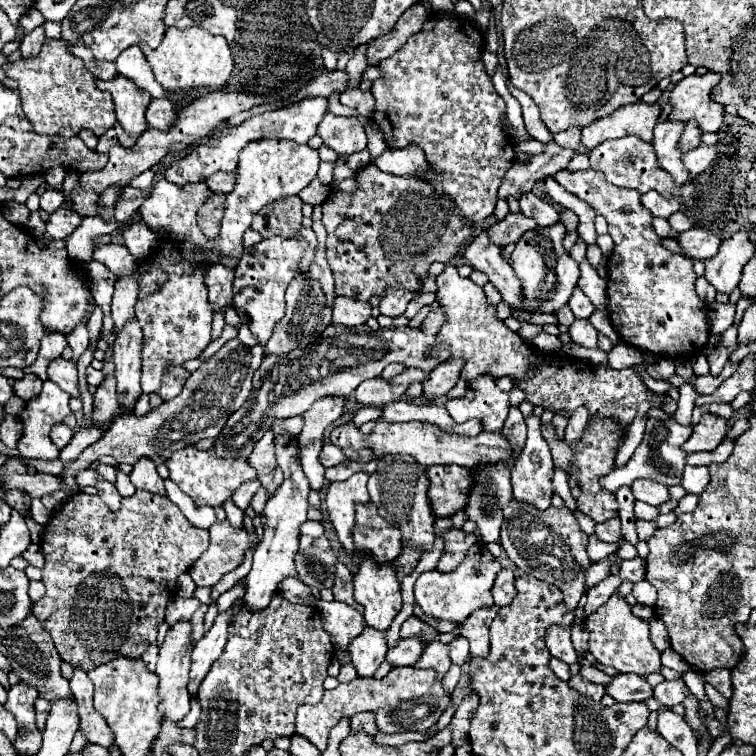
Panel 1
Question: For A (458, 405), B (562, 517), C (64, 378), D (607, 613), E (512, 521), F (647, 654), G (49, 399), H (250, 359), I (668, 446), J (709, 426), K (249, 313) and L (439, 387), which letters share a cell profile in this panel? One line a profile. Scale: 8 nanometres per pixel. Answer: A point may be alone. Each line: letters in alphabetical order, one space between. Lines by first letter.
A
B E
C
D F
G
H
I
J
K
L

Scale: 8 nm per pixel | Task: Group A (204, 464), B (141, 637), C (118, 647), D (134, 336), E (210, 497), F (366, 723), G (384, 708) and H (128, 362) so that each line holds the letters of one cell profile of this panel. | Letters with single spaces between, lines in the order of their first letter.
A E
B C
D H
F
G

